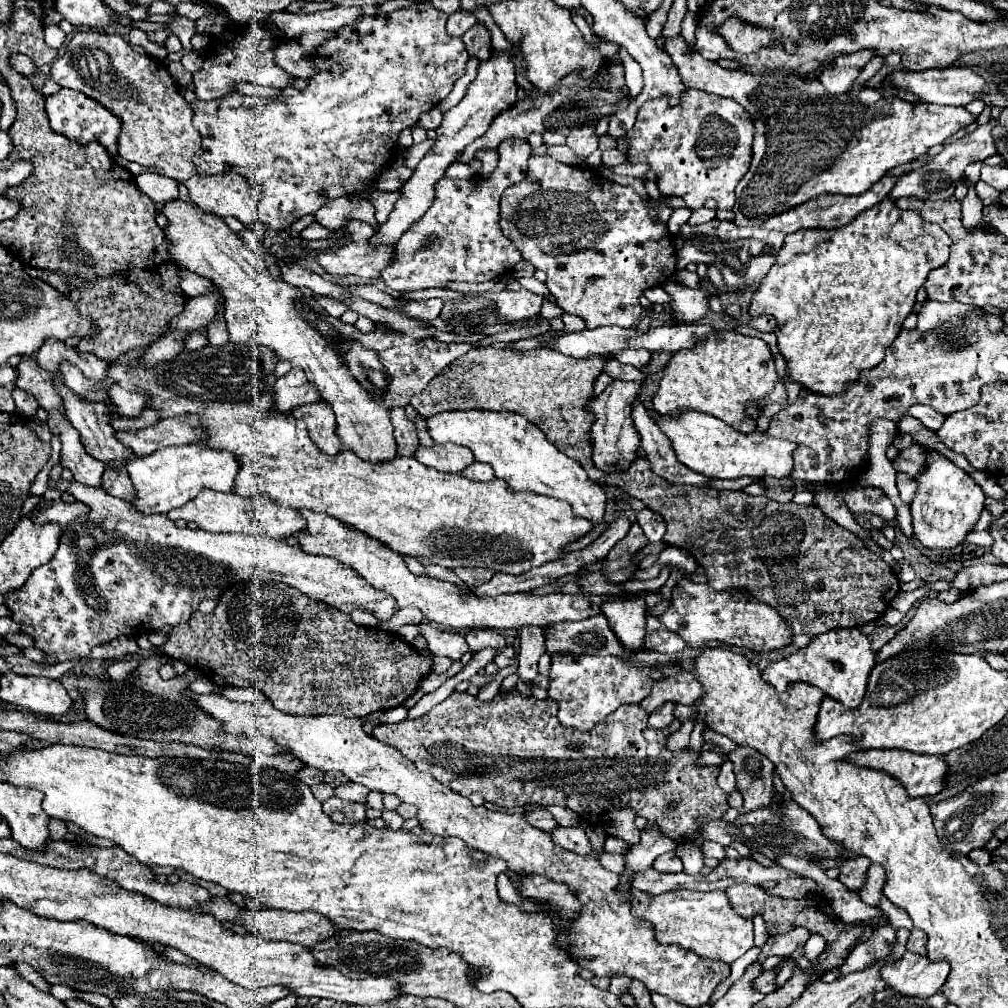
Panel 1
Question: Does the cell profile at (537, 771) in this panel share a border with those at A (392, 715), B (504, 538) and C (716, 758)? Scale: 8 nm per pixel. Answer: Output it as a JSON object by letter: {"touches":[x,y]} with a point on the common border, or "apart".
{"A":{"touches":[393,722]},"B":"apart","C":{"touches":[704,764]}}

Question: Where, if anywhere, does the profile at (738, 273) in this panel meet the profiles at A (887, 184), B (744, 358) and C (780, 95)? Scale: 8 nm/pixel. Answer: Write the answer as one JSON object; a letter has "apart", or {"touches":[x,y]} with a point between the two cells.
{"A":{"touches":[773,229]},"B":"apart","C":{"touches":[751,225]}}

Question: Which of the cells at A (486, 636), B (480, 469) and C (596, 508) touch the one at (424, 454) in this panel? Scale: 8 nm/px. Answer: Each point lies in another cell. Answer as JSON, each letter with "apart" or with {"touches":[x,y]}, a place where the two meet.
{"A":"apart","B":{"touches":[467,466]},"C":{"touches":[459,445]}}

